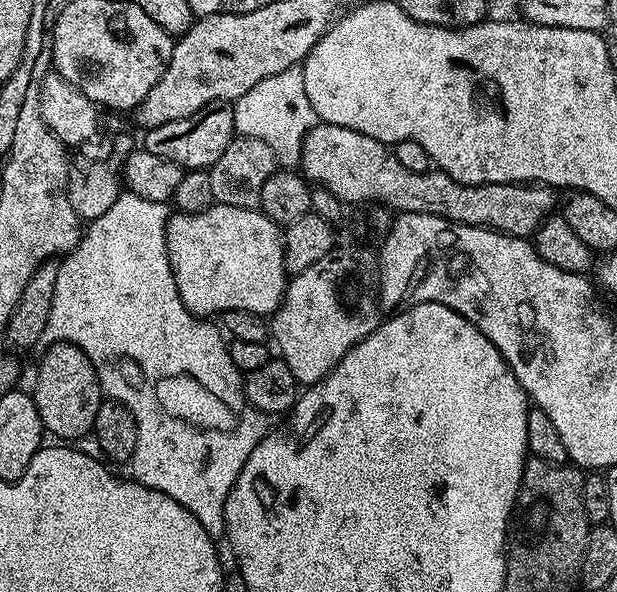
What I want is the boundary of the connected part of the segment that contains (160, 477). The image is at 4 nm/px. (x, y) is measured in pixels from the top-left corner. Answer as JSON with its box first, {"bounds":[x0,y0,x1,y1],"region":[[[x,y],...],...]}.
{"bounds":[42,191,272,539],"region":[[[129,191],[119,192],[116,203],[100,215],[100,219],[89,222],[85,226],[81,241],[70,253],[61,258],[56,275],[56,291],[52,295],[52,311],[48,311],[48,323],[42,332],[42,341],[47,346],[65,343],[75,345],[92,363],[92,367],[98,376],[98,382],[102,384],[103,394],[111,401],[119,401],[121,405],[126,405],[128,411],[136,419],[136,451],[128,462],[133,480],[139,481],[144,487],[160,491],[168,495],[184,506],[208,531],[211,537],[218,539],[226,532],[224,523],[224,503],[244,467],[248,463],[248,455],[259,443],[270,434],[272,428],[272,417],[269,413],[262,413],[259,409],[254,409],[246,401],[246,395],[242,391],[243,374],[232,363],[230,346],[223,330],[210,319],[197,317],[194,313],[184,307],[180,299],[180,291],[176,291],[176,279],[172,275],[172,267],[168,259],[168,247],[166,246],[166,223],[172,216],[172,209],[167,202],[153,201],[152,199],[140,199],[140,195]]]}

